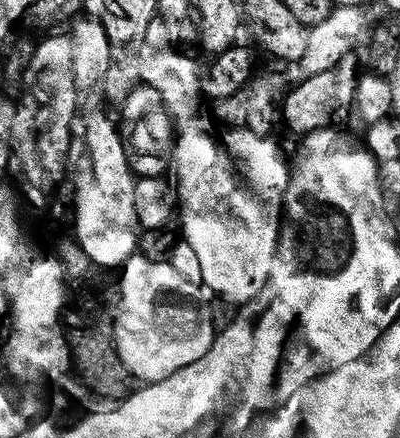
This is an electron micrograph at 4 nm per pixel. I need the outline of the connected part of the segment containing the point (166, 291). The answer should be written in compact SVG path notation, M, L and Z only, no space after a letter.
M134 253L125 260L119 274L119 298L115 304L117 340L129 366L153 379L149 381L176 374L199 358L215 338L206 300L201 300L202 288L179 268L165 262L169 261Z

